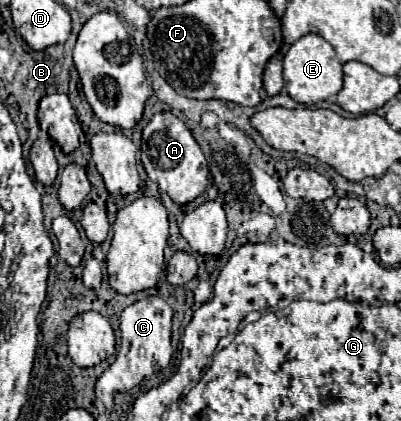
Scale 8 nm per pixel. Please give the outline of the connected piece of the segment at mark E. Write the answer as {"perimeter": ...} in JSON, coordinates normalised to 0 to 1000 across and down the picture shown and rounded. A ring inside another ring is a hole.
{"perimeter":[[[763,81],[708,128],[708,204],[728,238],[778,252],[833,233],[853,209],[853,152],[833,114],[793,81]]]}

